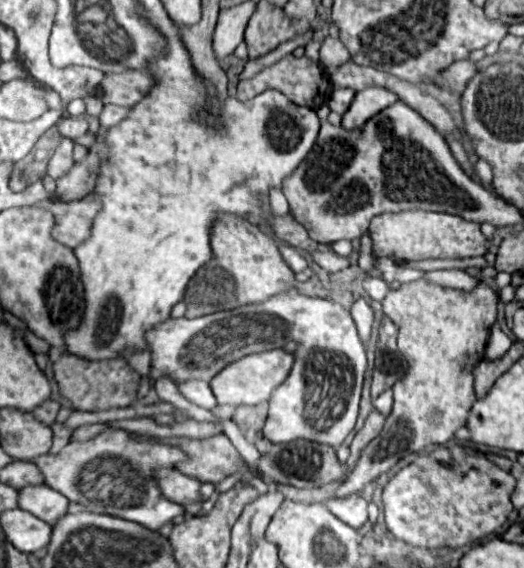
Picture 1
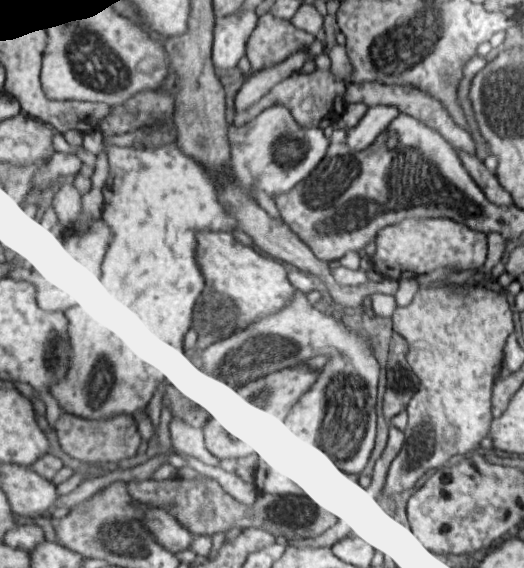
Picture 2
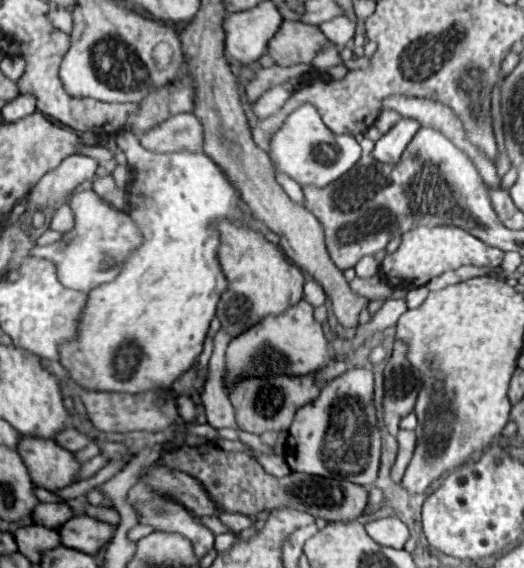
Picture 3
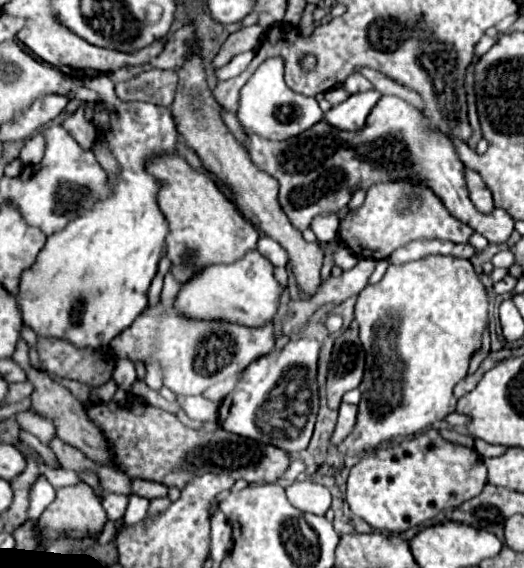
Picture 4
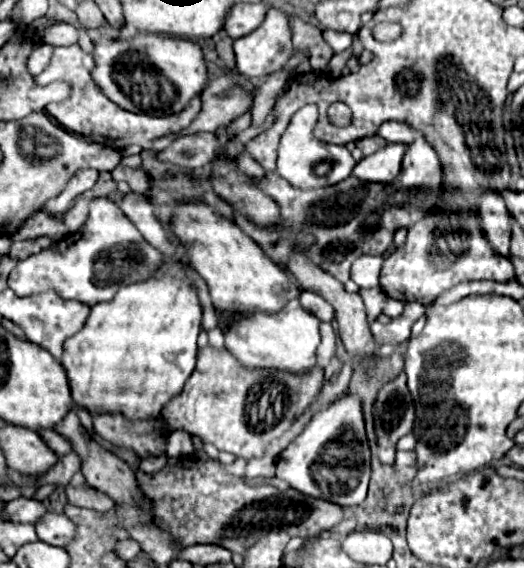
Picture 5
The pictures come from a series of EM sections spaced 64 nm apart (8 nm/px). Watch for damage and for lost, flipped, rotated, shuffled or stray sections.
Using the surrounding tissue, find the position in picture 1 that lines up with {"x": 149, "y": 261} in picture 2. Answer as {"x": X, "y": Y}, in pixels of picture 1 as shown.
{"x": 149, "y": 229}

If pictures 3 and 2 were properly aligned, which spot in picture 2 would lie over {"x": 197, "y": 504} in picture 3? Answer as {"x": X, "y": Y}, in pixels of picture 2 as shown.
{"x": 158, "y": 536}

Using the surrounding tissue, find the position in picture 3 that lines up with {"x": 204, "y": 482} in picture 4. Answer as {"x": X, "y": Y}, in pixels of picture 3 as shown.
{"x": 284, "y": 520}

